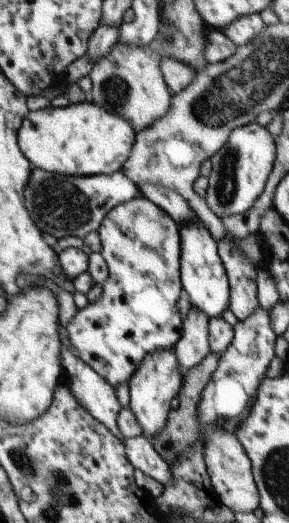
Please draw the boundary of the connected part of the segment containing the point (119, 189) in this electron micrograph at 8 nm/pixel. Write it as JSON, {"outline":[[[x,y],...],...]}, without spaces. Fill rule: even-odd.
{"outline":[[[37,167],[31,170],[23,194],[31,219],[35,211],[34,224],[43,233],[49,233],[58,240],[69,235],[84,239],[89,233],[97,232],[110,209],[137,196],[141,196],[138,185],[121,171],[112,174],[69,176],[51,174]]]}

